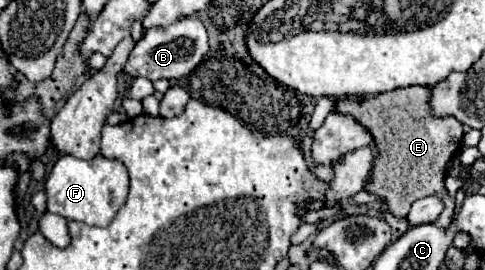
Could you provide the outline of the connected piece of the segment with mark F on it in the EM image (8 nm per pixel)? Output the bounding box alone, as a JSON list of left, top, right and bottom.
[45,154,129,226]

